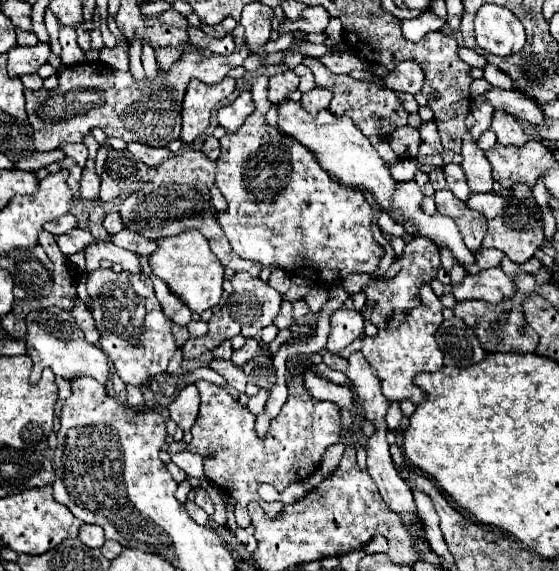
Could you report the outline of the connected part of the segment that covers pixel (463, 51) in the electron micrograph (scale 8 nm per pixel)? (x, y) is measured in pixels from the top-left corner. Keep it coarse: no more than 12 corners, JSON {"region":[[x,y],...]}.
{"region":[[458,46],[458,56],[471,67],[484,69],[487,60],[474,50]]}

